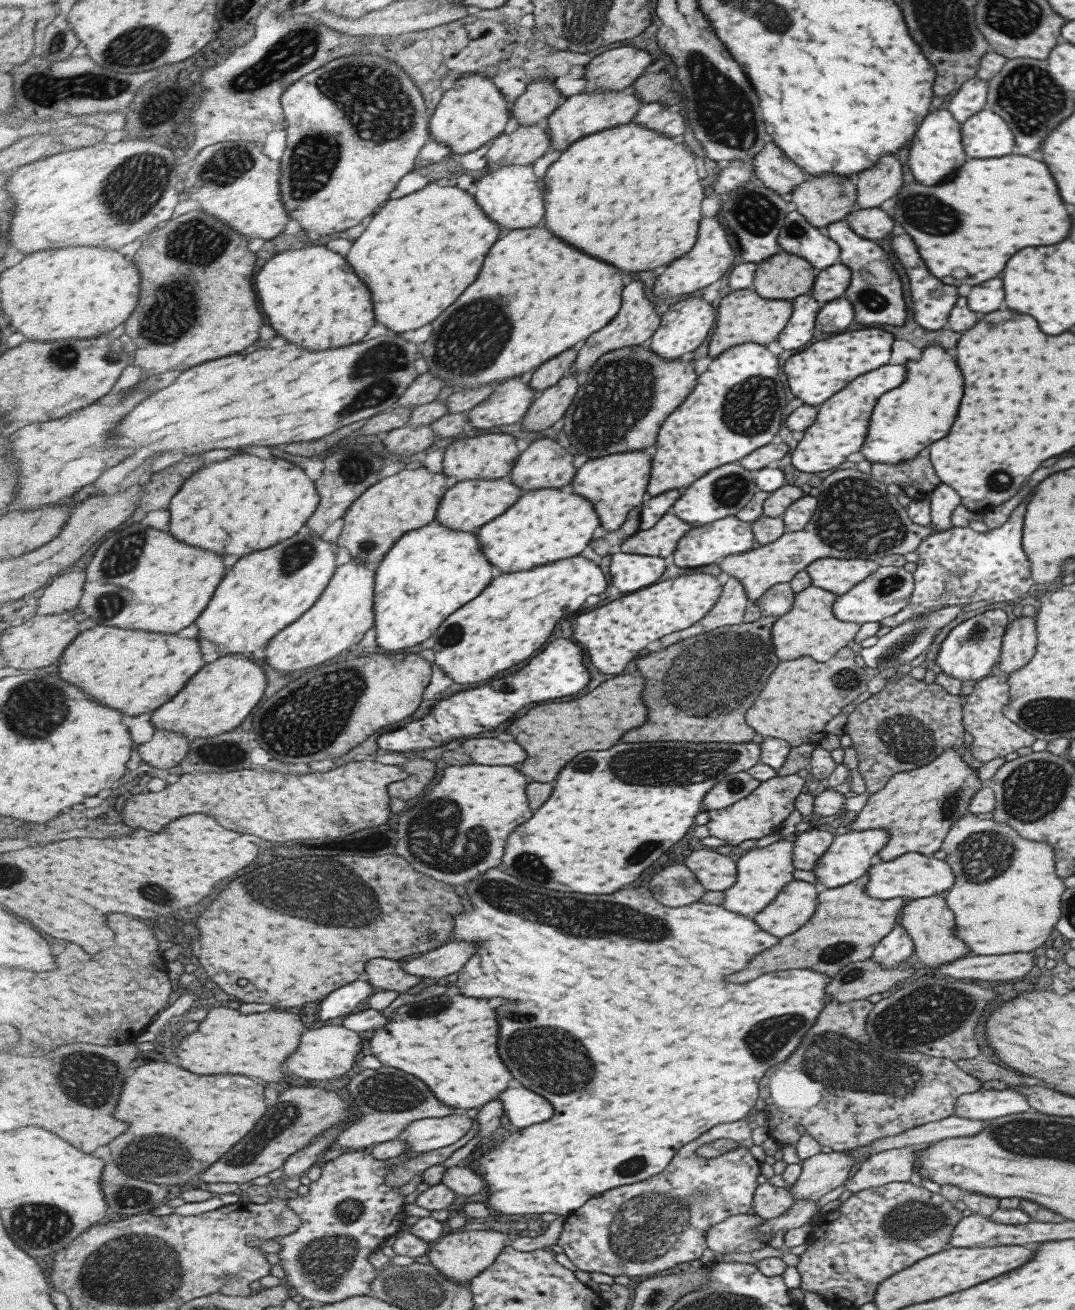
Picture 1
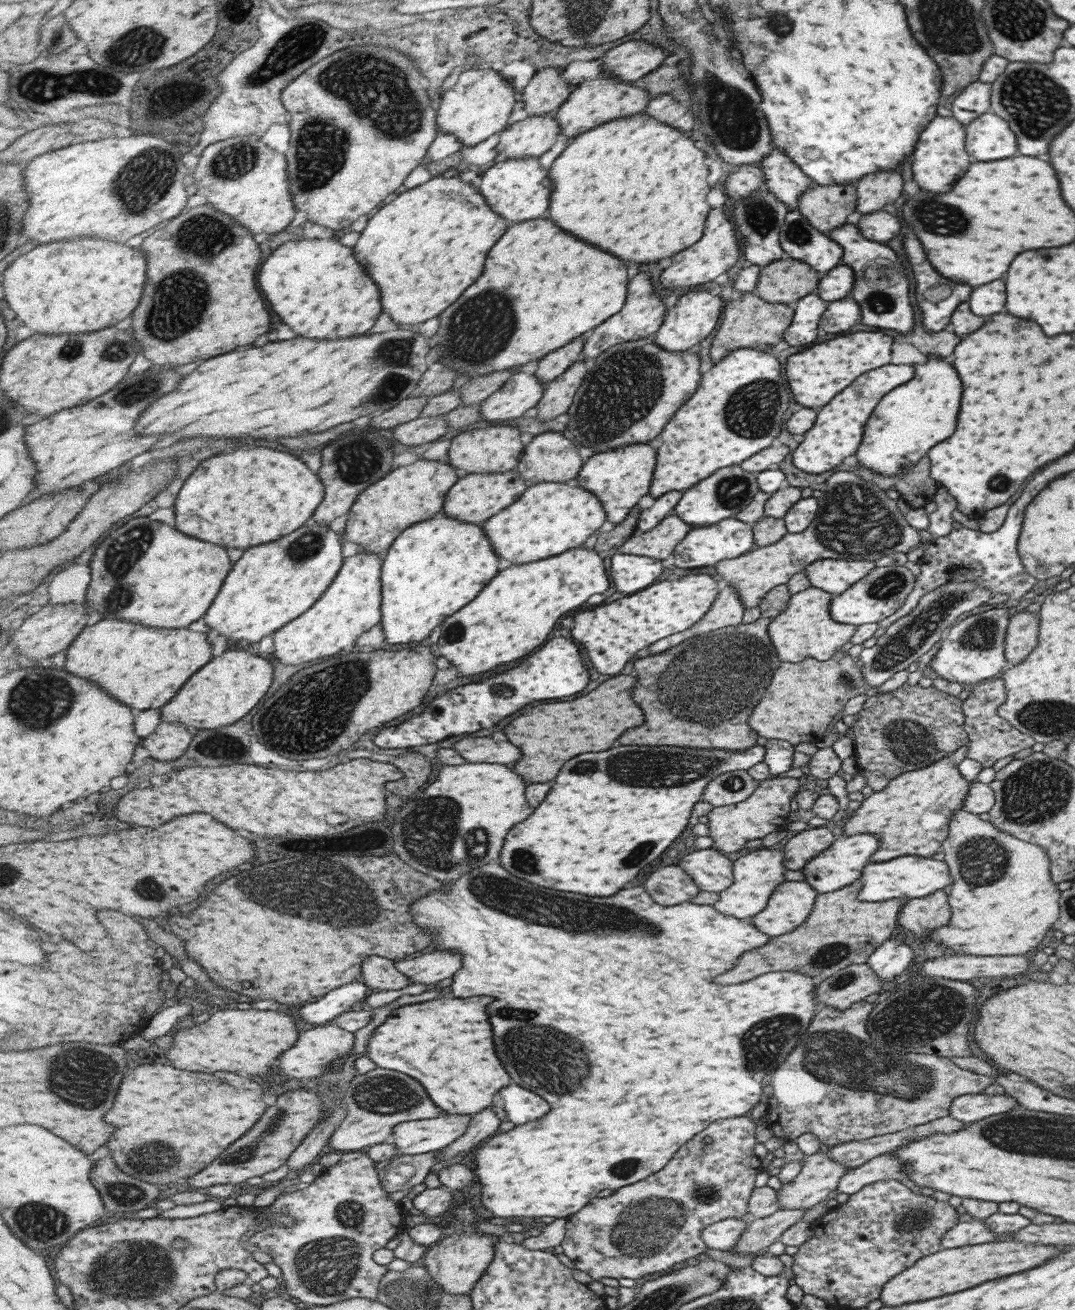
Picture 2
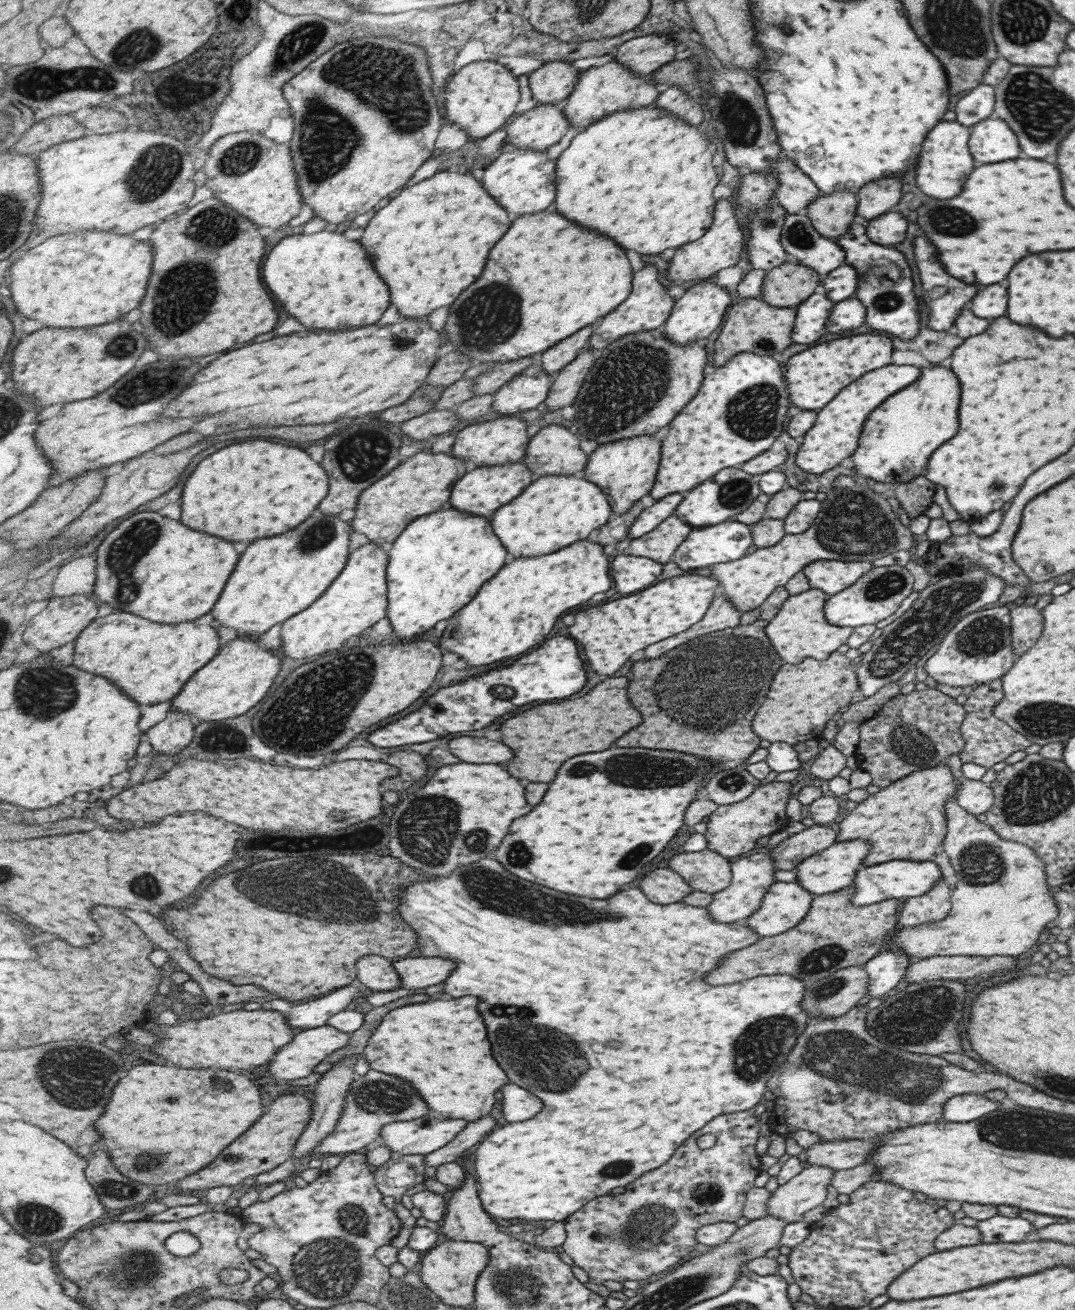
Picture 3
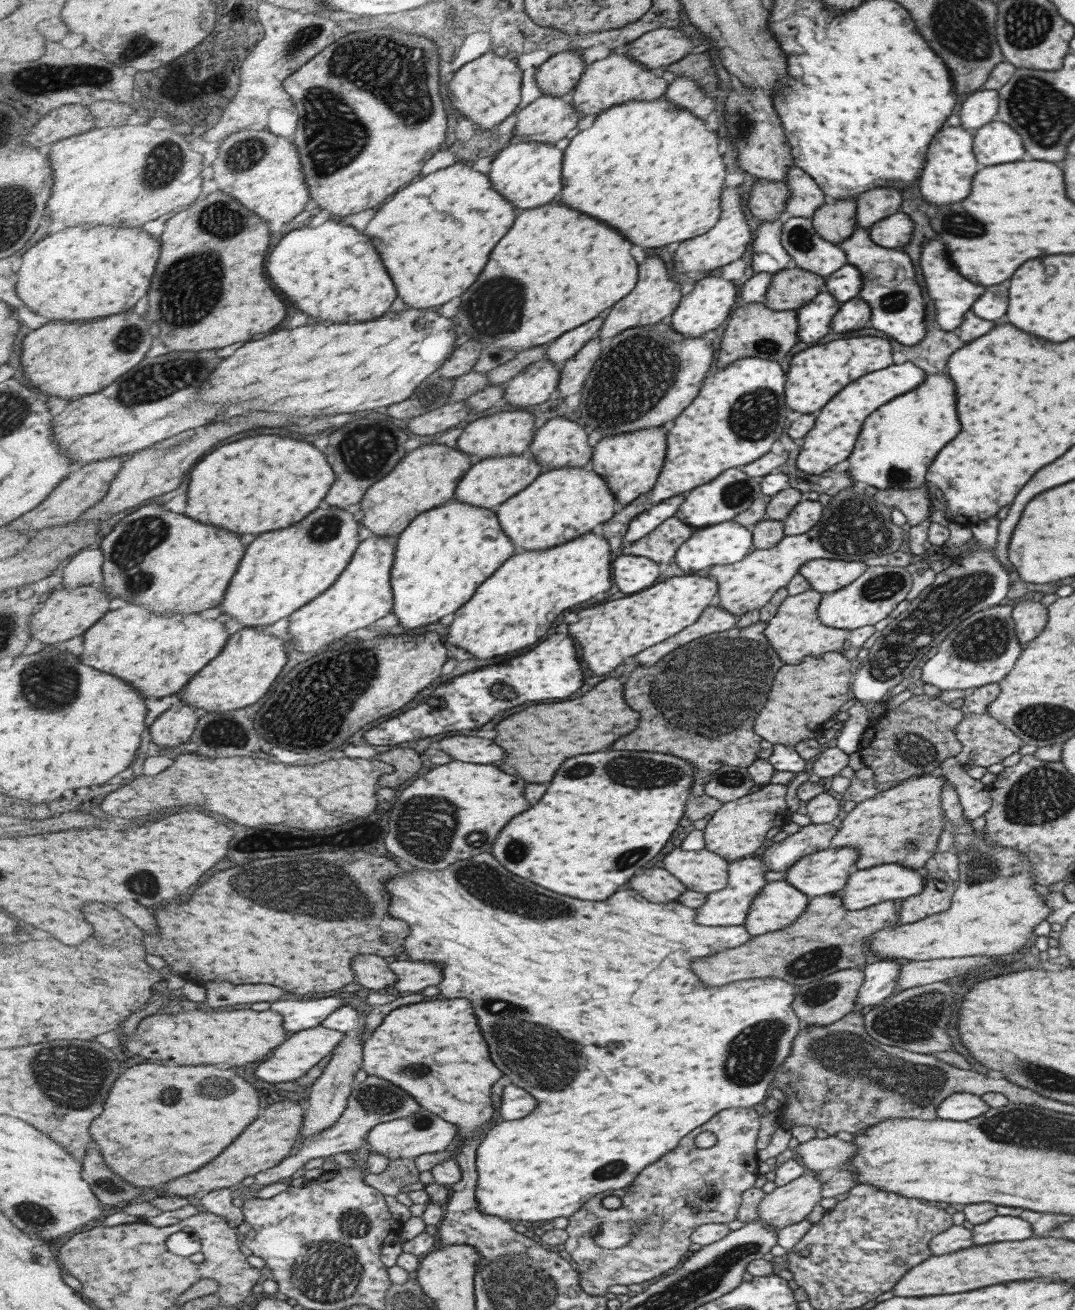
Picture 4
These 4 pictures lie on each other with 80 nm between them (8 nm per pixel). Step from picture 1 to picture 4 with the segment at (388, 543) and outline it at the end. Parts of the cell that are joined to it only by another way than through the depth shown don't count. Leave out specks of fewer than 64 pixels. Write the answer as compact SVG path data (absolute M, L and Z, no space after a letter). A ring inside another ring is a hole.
M446 444L425 445L407 453L400 465L392 470L388 477L376 482L363 497L361 509L364 512L360 524L368 528L373 535L399 538L400 534L412 524L424 511L443 506L446 502L454 500L460 480L473 466L473 456L461 452L455 446Z

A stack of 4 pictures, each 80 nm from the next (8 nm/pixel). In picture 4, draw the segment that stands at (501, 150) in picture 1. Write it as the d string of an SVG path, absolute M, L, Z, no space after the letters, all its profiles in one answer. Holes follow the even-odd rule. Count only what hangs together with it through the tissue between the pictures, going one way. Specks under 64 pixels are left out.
M542 94L539 98L521 109L516 116L516 132L514 141L544 142L545 144L555 144L563 138L569 136L569 132L575 131L581 119L580 112L571 102L565 102L561 96Z

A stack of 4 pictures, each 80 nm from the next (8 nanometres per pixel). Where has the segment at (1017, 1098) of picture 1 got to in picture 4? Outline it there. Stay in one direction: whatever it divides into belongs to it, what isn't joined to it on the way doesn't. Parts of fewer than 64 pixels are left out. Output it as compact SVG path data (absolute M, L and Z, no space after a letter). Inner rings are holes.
M953 1093L944 1098L935 1109L937 1118L941 1120L969 1120L988 1109L988 1104L980 1096L969 1093Z

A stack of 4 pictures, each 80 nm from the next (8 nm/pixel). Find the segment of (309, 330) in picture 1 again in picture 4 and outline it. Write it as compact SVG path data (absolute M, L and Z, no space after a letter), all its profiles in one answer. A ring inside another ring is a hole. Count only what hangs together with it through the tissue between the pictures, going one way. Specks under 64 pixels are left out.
M330 218L318 227L308 228L305 226L297 228L282 238L283 240L279 241L279 246L277 246L277 248L271 252L271 256L269 256L269 276L271 276L273 284L293 302L293 306L297 306L301 312L307 312L309 316L315 316L313 320L319 320L319 318L321 318L321 322L367 322L367 320L381 318L381 316L391 308L391 304L395 302L395 298L397 298L397 288L395 288L391 276L387 274L385 264L383 264L379 252L377 252L375 246L371 244L371 238L369 238L364 231L357 230L355 226L344 224L343 219Z

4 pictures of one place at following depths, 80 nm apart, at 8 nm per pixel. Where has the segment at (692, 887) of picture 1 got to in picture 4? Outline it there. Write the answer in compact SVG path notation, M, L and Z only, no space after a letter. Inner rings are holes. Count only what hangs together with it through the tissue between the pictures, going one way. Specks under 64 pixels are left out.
M665 868L645 870L631 882L631 888L633 886L639 894L645 894L645 898L653 898L656 903L677 901L688 890L688 886L681 879Z

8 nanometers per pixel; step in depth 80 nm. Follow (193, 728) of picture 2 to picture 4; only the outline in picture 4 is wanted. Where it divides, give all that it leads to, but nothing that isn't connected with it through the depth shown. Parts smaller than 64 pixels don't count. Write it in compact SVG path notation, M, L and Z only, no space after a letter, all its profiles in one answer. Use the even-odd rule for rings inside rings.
M244 627L230 636L219 657L189 681L181 691L182 702L205 712L230 712L247 708L259 702L271 690L287 662L287 642L268 635L263 628Z

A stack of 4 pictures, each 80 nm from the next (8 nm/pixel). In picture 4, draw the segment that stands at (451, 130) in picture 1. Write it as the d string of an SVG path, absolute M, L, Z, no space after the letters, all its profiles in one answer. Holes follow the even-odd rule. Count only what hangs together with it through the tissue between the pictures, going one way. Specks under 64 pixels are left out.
M489 51L477 60L462 66L448 84L452 105L460 114L470 118L476 128L491 131L495 126L507 120L517 106L521 104L521 80L523 72L517 61L504 57L505 51Z

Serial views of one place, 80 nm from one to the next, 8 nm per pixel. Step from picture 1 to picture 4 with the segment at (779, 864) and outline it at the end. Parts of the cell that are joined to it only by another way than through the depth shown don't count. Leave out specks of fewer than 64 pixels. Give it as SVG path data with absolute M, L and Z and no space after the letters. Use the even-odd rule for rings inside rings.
M760 856L743 857L741 860L730 863L730 879L729 884L719 892L708 894L707 902L698 909L698 918L701 922L705 922L707 926L735 926L735 924L745 924L745 917L748 913L751 901L755 895L766 885L764 862Z

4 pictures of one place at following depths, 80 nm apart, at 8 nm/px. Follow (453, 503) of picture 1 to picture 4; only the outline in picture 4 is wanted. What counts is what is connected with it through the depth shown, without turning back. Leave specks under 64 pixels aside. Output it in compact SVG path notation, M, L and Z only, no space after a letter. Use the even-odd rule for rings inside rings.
M529 452L521 456L497 456L497 458L485 459L473 465L460 480L454 500L482 508L496 509L532 485L541 474L543 474L541 465Z

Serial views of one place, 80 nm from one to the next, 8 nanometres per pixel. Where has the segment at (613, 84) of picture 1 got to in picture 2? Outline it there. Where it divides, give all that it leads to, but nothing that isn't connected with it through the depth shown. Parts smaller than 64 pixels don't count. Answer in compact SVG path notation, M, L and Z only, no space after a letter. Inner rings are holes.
M646 40L617 45L602 57L602 72L610 72L622 82L639 83L647 73L663 64L663 48Z

